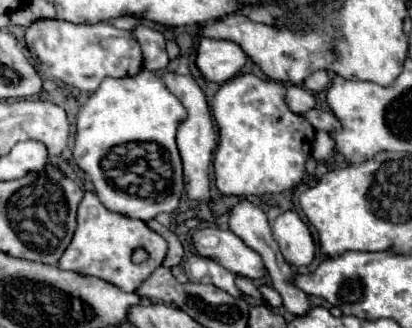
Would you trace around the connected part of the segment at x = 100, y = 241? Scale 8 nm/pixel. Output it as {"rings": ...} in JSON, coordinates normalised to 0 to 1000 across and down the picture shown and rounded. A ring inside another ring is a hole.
{"rings":[[[204,588],[204,607],[189,631],[189,692],[175,723],[175,741],[155,765],[141,796],[141,814],[155,826],[180,826],[194,838],[228,838],[282,869],[296,887],[330,887],[345,857],[364,845],[374,820],[383,820],[403,784],[403,735],[350,674],[316,668],[301,655],[282,655],[262,643],[228,588]],[[330,759],[350,759],[359,790],[340,808],[316,796],[316,771]]]}

